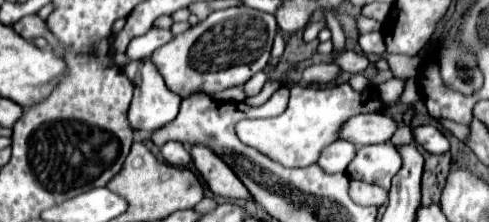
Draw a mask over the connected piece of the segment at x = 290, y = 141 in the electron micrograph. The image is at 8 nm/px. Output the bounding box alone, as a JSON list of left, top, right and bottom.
[235,83,389,167]

